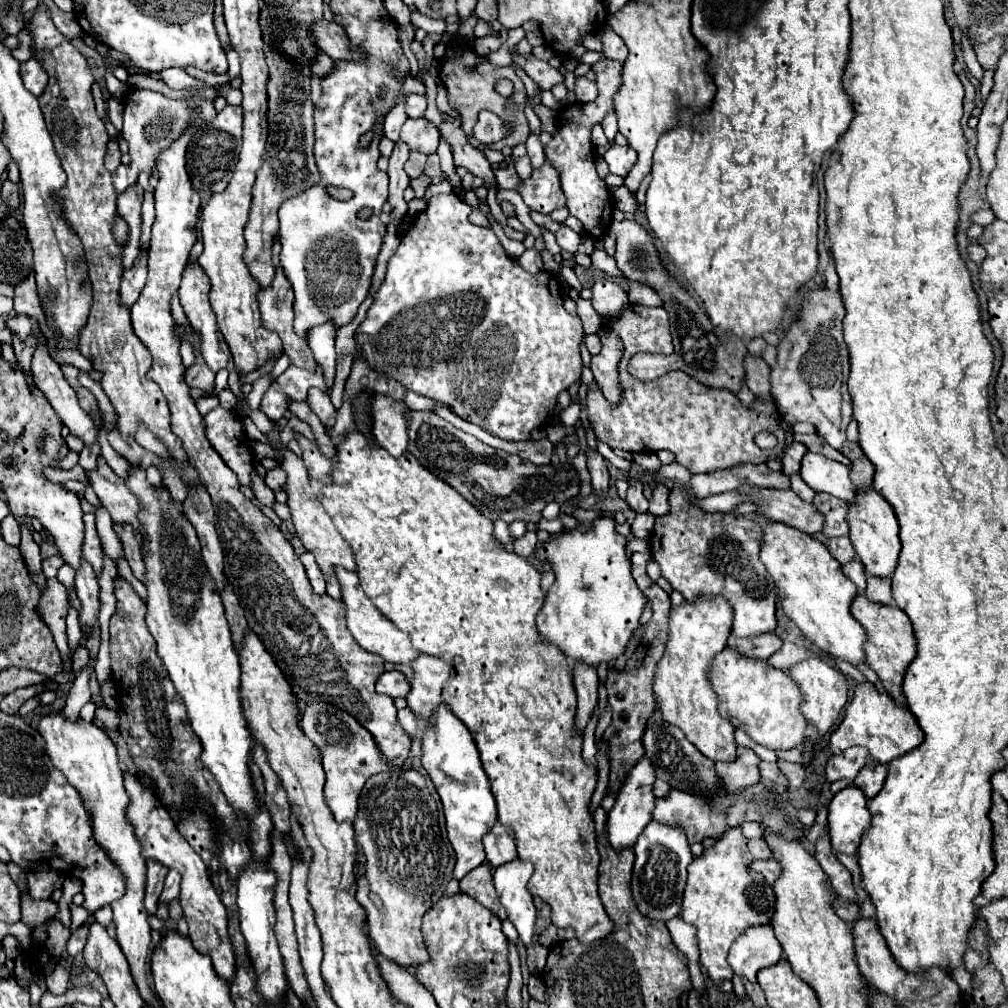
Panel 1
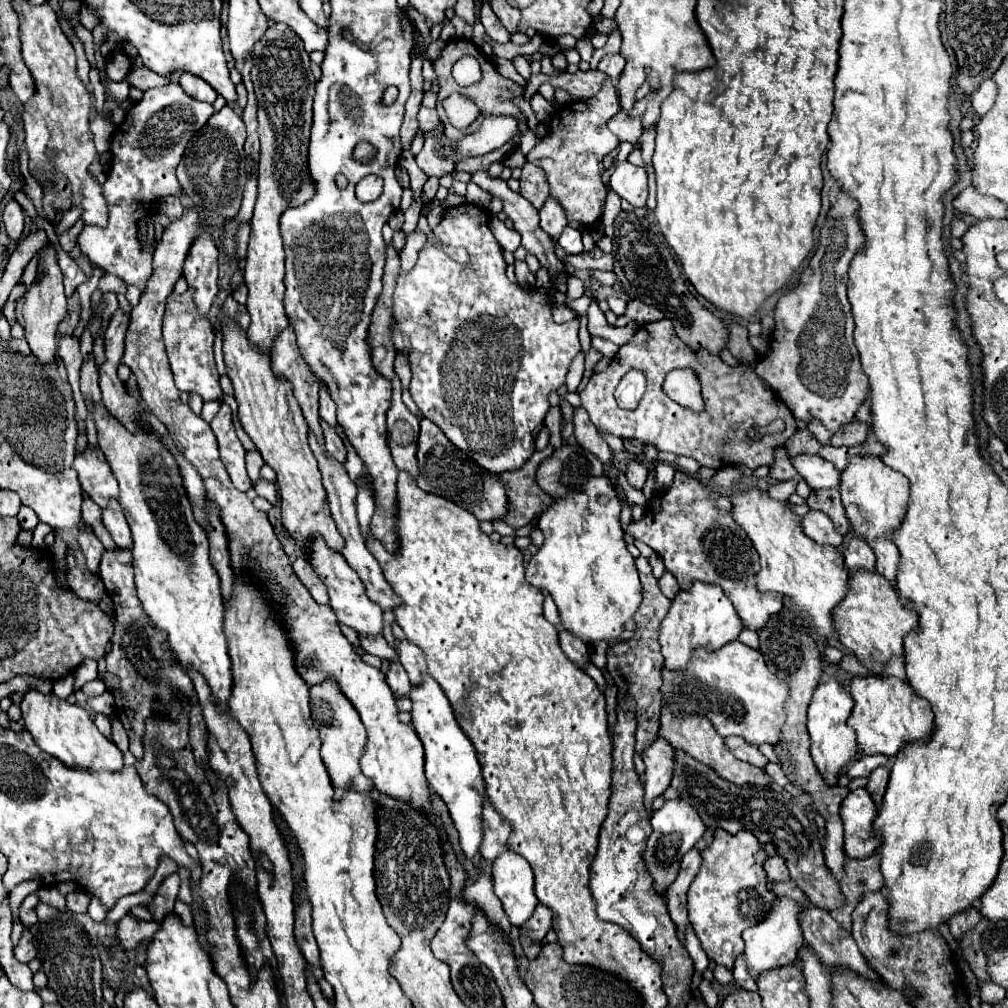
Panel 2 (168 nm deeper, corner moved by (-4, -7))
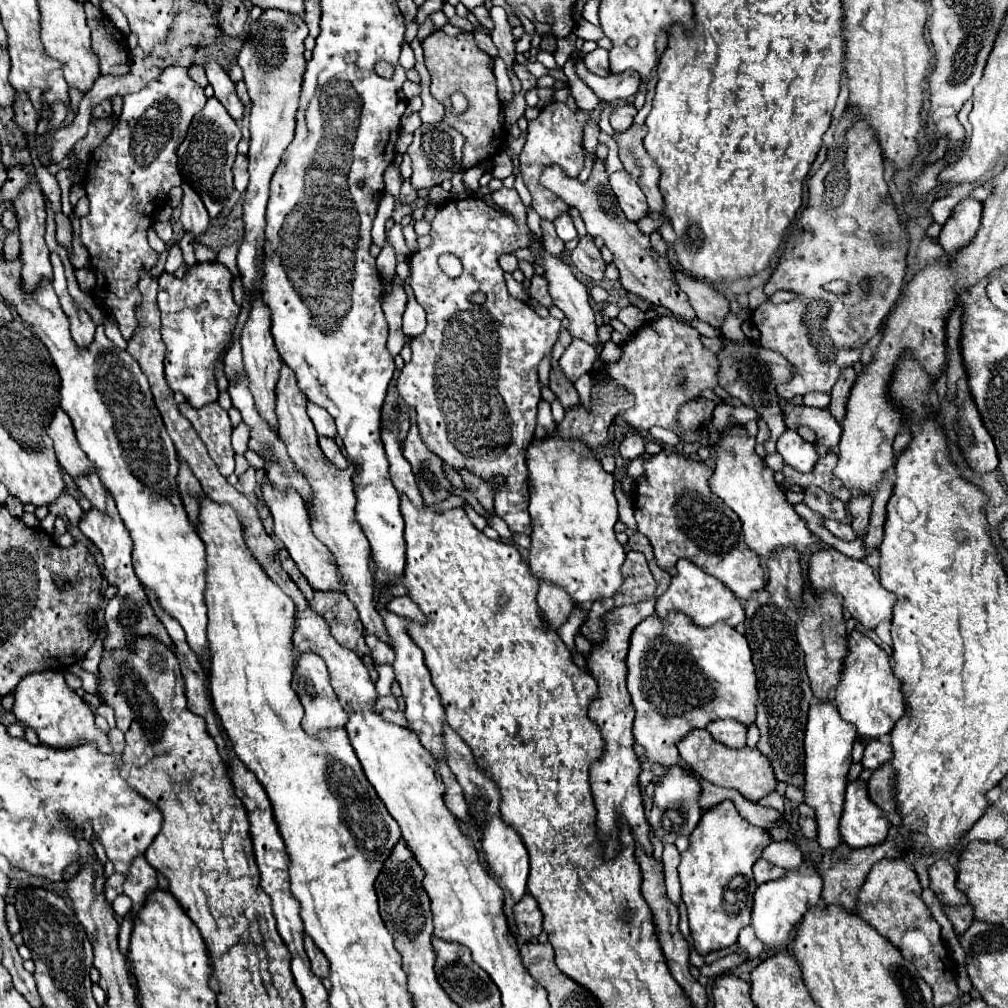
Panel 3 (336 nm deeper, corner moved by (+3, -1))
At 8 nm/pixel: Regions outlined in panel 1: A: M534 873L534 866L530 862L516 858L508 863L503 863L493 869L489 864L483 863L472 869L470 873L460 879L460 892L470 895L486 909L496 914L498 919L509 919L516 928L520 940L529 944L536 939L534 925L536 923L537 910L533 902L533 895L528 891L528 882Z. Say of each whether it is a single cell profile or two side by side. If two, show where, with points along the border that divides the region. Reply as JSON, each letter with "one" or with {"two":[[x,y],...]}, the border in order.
{"A":{"two":[[492,869],[493,887],[507,918]]}}

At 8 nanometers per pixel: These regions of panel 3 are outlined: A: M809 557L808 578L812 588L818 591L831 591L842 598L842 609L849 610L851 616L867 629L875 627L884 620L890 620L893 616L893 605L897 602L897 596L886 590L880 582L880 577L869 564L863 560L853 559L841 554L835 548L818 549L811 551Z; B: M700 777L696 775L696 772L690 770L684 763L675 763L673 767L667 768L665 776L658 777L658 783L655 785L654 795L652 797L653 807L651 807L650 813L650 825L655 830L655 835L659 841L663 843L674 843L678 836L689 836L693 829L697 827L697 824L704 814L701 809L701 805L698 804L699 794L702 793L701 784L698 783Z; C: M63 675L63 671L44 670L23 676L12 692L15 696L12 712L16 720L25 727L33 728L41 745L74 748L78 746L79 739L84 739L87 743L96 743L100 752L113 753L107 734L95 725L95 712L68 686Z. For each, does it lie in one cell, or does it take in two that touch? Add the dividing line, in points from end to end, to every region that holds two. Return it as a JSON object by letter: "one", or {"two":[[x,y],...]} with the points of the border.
{"A":"one","B":"one","C":"one"}

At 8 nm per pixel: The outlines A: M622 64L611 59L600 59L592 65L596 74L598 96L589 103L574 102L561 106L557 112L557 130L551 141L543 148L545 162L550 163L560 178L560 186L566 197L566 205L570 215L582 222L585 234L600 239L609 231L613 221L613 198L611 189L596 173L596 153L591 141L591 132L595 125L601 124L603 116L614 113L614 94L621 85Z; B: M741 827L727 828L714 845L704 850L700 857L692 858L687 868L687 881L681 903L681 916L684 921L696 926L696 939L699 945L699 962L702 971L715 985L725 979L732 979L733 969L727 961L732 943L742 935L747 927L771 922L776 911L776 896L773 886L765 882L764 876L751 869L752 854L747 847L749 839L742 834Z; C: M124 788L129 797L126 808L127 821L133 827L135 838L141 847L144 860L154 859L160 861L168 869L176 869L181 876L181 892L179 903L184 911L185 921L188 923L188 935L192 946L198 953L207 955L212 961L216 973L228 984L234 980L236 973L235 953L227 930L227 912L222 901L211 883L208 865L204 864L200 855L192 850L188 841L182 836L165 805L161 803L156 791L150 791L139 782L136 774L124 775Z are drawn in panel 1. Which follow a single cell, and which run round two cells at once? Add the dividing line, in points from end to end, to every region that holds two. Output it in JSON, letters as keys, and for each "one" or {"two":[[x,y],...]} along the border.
{"A":"one","B":"one","C":"one"}

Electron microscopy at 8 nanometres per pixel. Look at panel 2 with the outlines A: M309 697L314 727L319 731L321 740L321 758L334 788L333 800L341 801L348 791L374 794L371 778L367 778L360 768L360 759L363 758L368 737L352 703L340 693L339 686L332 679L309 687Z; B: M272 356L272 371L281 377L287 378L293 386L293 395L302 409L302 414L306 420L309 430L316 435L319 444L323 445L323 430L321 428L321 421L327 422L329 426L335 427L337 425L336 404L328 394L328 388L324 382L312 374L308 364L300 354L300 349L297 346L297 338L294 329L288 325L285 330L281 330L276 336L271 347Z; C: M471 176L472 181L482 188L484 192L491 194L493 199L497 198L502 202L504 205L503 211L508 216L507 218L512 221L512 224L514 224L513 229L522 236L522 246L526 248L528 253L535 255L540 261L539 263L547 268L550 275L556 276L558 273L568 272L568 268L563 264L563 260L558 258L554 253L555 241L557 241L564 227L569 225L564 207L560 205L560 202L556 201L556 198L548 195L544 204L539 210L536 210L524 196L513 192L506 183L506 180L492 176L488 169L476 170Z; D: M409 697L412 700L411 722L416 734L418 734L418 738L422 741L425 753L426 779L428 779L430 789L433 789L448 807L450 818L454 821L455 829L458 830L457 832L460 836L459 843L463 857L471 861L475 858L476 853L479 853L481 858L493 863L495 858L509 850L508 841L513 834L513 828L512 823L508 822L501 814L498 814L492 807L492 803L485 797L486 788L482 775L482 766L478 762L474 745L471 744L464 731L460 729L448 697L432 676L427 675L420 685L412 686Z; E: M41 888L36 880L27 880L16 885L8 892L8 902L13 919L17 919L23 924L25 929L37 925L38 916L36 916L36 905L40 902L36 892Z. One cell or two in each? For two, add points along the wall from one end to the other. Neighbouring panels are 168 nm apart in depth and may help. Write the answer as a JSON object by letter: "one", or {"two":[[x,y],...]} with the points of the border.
{"A":"one","B":{"two":[[321,381],[318,389],[318,415],[321,420]]},"C":{"two":[[538,210],[540,228],[554,241]]},"D":{"two":[[485,797],[482,811],[482,827],[484,829],[479,852]]},"E":{"two":[[35,892],[33,891],[18,907],[19,919]]}}

